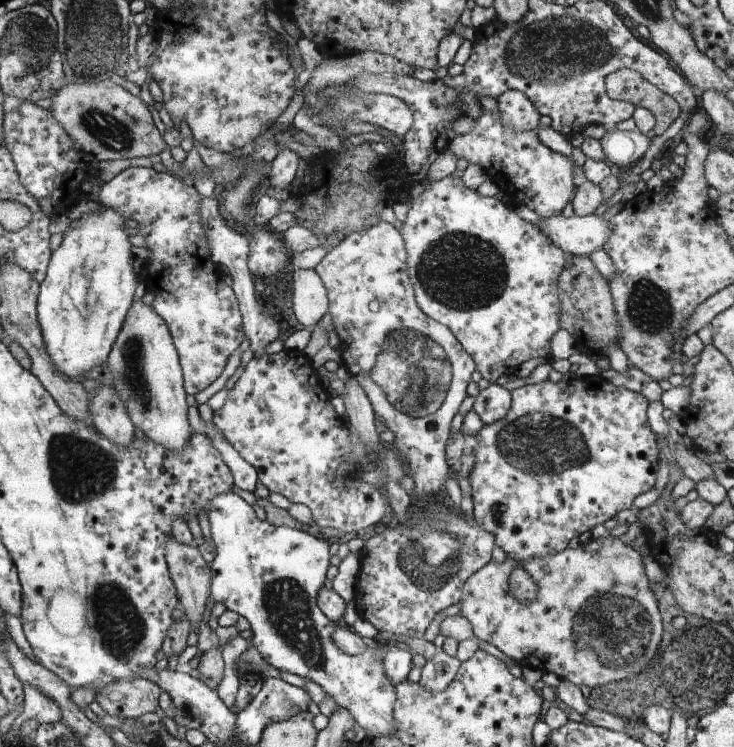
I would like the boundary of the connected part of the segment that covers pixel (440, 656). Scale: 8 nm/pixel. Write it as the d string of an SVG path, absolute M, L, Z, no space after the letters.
M438 649L434 658L428 660L422 668L422 678L419 683L427 690L441 692L456 677L461 663L457 657L446 654L443 649Z

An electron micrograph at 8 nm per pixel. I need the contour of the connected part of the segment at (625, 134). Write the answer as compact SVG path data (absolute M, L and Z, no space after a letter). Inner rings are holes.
M619 128L608 131L599 140L605 161L620 167L635 165L649 149L652 140L640 130L624 131Z

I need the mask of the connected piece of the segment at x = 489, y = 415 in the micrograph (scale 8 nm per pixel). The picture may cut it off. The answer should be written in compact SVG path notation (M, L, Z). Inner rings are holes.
M491 383L488 388L480 391L473 405L474 412L480 416L484 425L505 418L511 409L512 393L497 383Z

